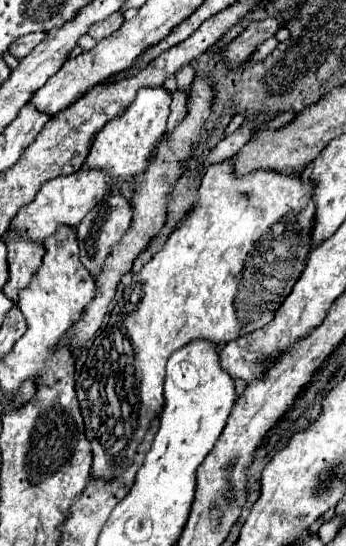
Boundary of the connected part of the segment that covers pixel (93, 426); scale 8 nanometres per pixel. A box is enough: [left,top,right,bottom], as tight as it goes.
[76,161,314,483]

